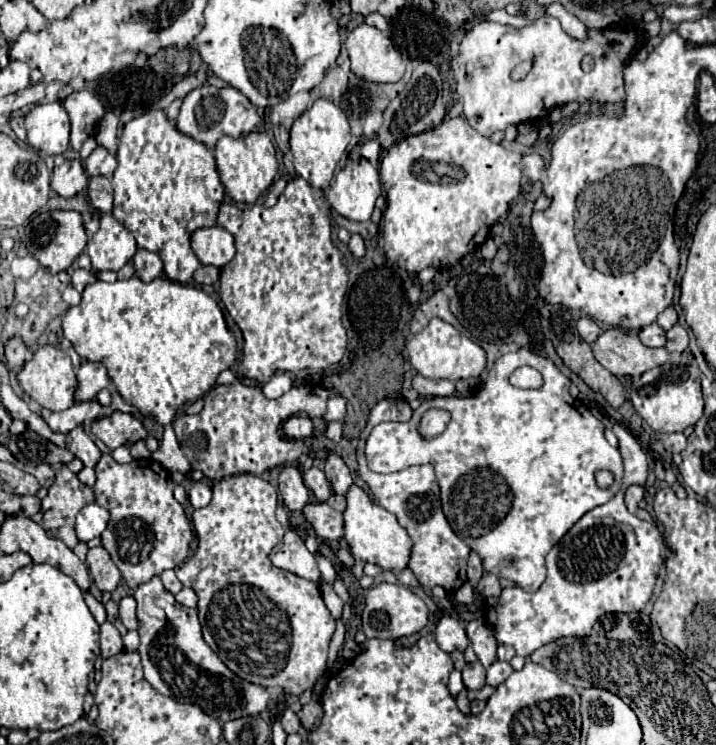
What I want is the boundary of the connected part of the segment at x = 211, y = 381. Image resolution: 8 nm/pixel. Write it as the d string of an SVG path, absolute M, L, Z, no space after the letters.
M139 277L119 279L115 283L97 281L87 285L81 303L67 311L63 319L63 335L73 343L73 349L83 359L97 361L107 367L109 379L127 403L135 405L143 413L151 413L163 425L163 438L159 449L153 453L153 459L167 471L179 471L183 475L191 473L193 469L183 457L172 427L175 411L183 403L193 403L203 397L215 385L217 375L233 365L237 353L235 337L227 329L217 303L201 287L181 285L165 277L153 279L151 283L143 283Z

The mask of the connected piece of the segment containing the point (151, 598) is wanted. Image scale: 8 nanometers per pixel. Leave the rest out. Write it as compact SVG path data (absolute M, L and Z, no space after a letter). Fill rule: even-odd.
M159 577L143 583L135 591L137 617L141 621L139 655L145 679L161 693L179 703L201 707L209 717L227 723L239 717L259 715L271 703L265 687L237 677L203 641L197 611L179 605L161 585Z

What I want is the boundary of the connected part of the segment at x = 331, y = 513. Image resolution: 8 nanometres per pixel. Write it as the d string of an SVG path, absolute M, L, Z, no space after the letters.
M317 503L317 505L309 505L303 509L307 521L315 527L317 537L321 537L323 541L339 541L345 533L345 523L343 523L343 515L335 509L331 509L327 503Z

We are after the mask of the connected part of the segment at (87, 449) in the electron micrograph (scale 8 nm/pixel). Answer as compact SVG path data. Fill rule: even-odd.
M77 427L75 431L71 431L73 443L69 447L69 451L83 461L85 467L95 467L97 461L101 459L101 451L97 449L97 445L87 437L87 433L83 431L83 427Z

